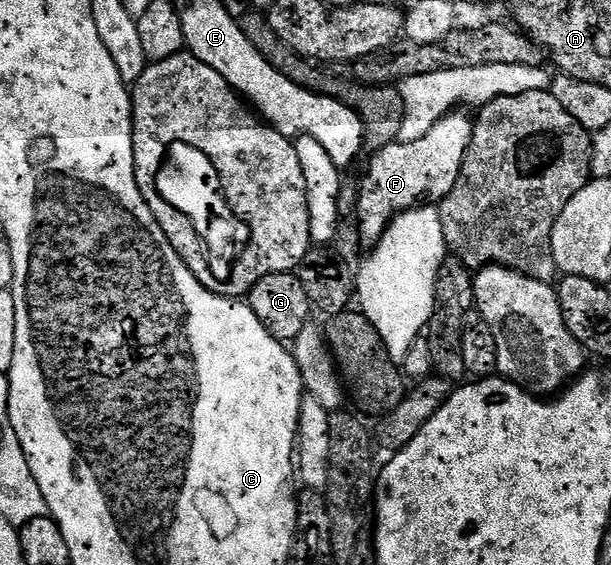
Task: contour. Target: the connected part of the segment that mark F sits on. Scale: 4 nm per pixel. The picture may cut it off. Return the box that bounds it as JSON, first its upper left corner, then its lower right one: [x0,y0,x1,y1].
[358,112,474,244]

